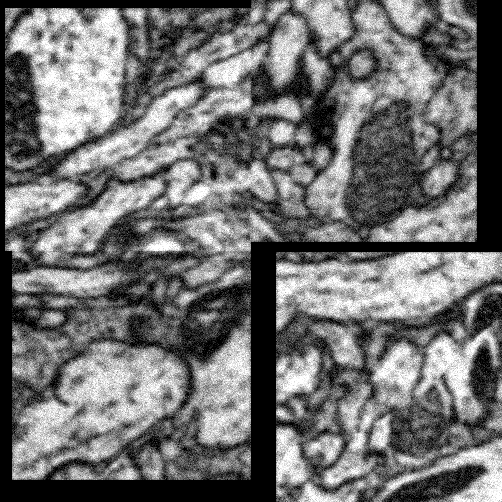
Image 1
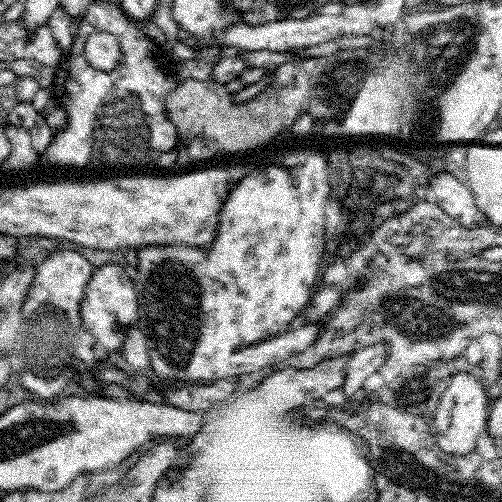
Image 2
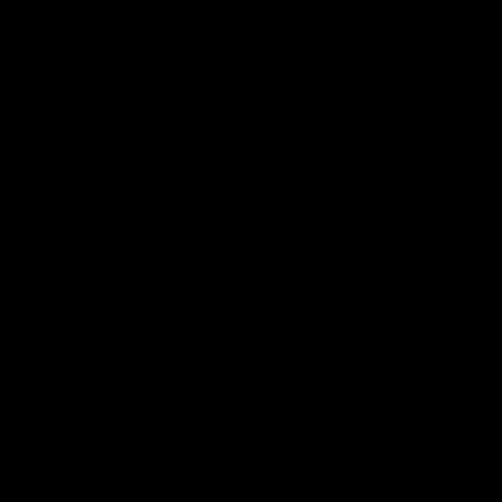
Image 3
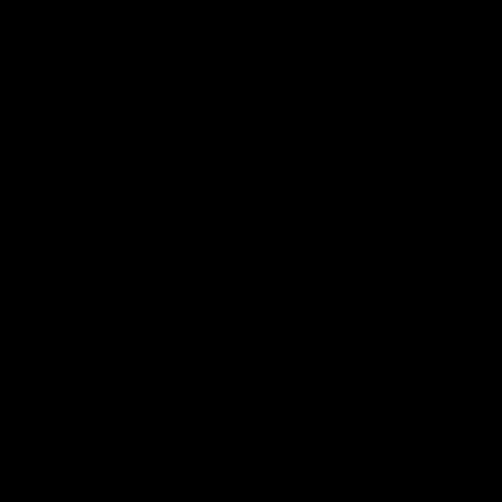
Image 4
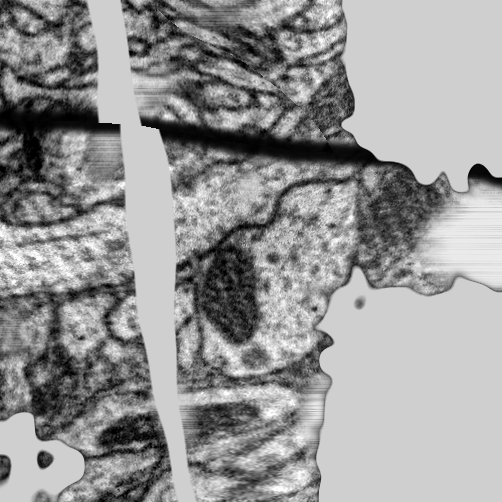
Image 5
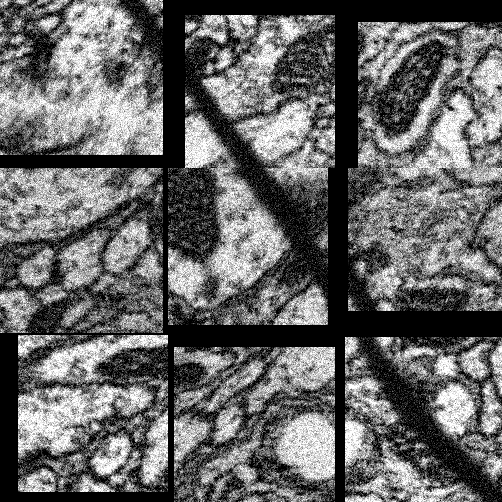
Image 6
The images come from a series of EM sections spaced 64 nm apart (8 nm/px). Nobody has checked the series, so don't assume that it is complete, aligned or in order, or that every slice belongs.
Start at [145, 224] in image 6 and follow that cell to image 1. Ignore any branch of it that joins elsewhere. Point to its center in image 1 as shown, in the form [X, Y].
[474, 359]

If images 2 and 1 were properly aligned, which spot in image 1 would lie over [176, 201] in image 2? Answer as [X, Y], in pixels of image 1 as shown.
[439, 233]

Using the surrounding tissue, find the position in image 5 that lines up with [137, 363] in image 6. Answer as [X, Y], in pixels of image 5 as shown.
[120, 435]

